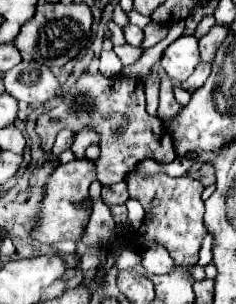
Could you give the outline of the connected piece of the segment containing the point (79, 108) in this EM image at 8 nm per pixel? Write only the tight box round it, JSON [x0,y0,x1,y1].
[36,71,176,185]

